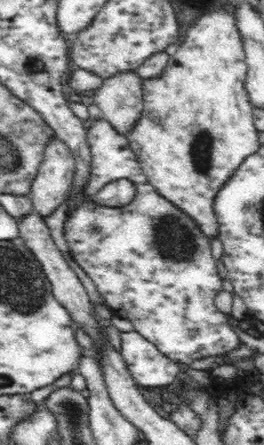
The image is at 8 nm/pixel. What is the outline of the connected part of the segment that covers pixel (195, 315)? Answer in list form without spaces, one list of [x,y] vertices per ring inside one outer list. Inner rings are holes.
[[[100,117],[88,122],[87,141],[92,153],[91,178],[83,190],[87,194],[87,200],[84,200],[71,212],[70,218],[65,220],[63,234],[74,261],[96,285],[106,306],[112,306],[112,310],[118,314],[118,317],[130,320],[133,324],[140,324],[140,320],[148,318],[148,314],[152,314],[160,306],[160,320],[166,320],[166,322],[160,322],[160,326],[134,326],[134,331],[149,340],[163,356],[177,363],[189,365],[206,357],[220,357],[240,346],[243,342],[231,328],[227,316],[222,314],[213,303],[217,293],[223,290],[223,286],[208,237],[191,216],[159,195],[159,192],[145,178],[136,155],[126,146],[125,135],[116,131],[106,119]],[[121,178],[134,183],[136,194],[133,201],[118,210],[96,206],[90,196],[100,192],[109,182]]]

